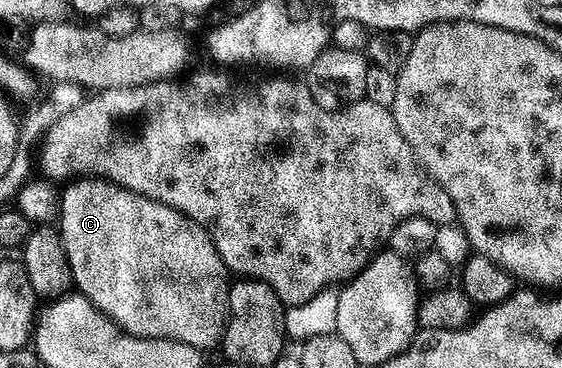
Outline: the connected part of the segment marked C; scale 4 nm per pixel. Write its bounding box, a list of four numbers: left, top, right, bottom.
[57,179,229,351]

